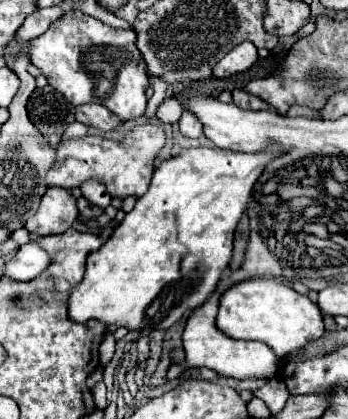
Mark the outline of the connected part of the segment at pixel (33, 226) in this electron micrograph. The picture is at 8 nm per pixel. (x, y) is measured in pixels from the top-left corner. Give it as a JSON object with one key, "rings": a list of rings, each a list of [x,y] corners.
{"rings":[[[49,187],[41,199],[37,213],[25,223],[33,237],[57,235],[67,231],[77,219],[75,195],[61,187]]]}

